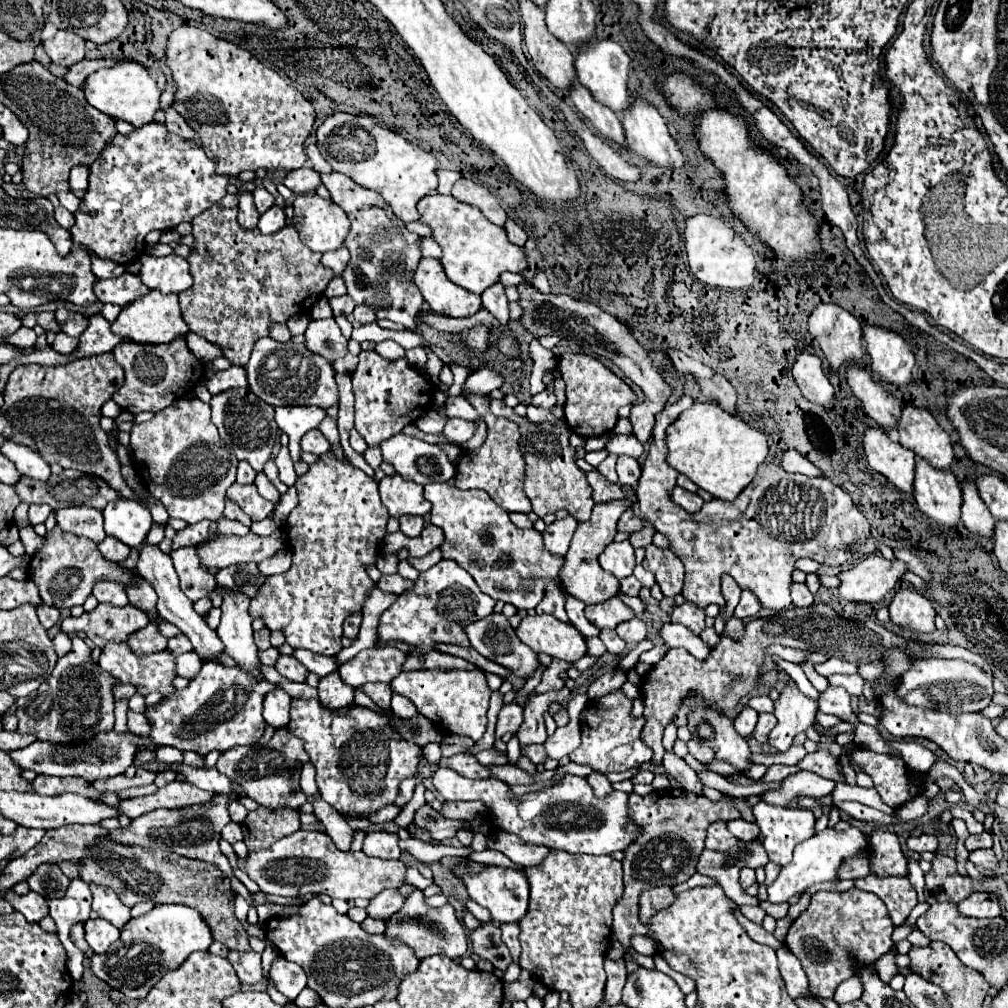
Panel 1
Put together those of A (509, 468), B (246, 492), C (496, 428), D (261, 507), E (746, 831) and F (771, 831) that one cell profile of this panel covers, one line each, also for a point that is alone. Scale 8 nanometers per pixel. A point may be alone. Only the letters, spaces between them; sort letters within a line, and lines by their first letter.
A C
B D
E
F

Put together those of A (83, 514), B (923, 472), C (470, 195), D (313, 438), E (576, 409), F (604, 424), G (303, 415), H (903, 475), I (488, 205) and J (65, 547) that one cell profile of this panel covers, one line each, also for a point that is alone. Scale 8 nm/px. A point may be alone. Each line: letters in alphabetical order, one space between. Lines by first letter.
A
B
C I
D
E F
G
H
J

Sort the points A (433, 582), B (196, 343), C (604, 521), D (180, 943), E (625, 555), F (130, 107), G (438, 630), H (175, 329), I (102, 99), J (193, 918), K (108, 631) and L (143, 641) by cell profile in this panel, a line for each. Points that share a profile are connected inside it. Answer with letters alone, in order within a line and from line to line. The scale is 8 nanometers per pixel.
A G
B
C
D J
E
F I
H
K
L

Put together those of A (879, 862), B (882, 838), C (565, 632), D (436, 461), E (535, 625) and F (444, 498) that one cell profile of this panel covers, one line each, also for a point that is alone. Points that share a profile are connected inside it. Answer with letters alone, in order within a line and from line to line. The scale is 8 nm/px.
A B
C E
D
F

